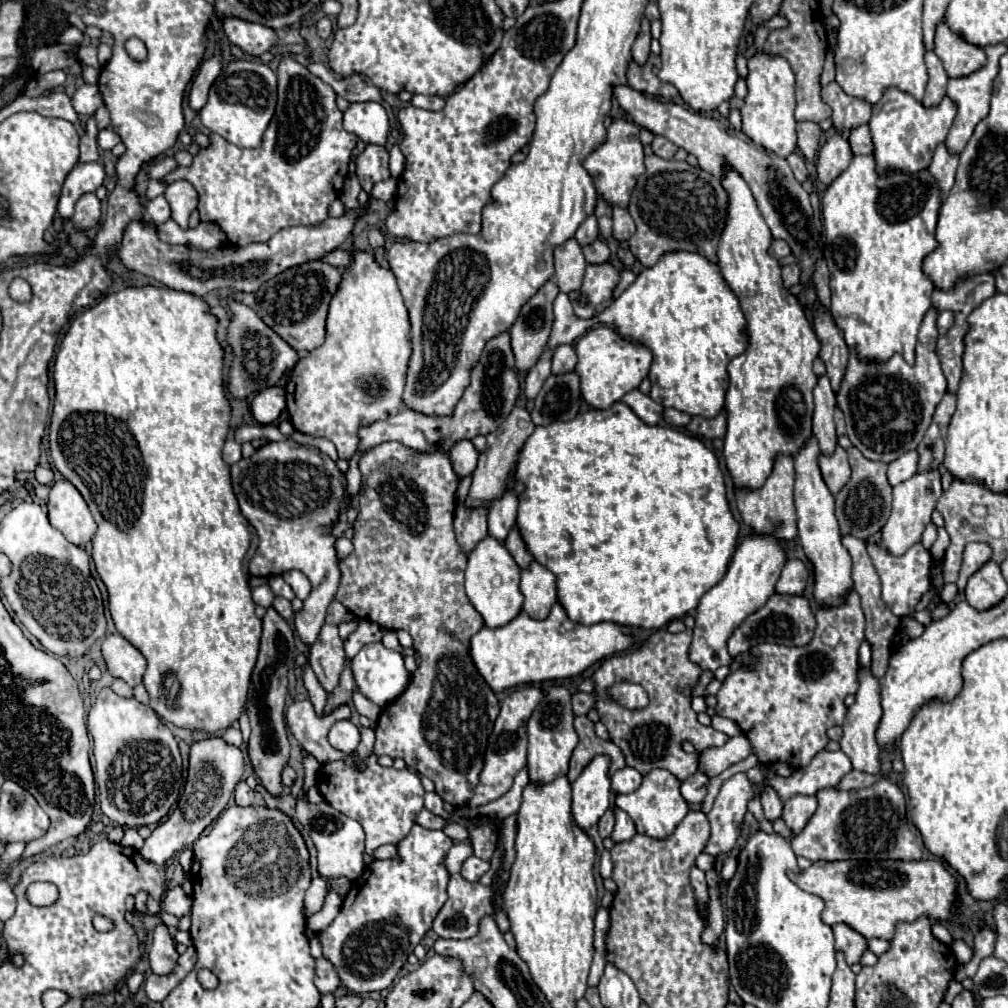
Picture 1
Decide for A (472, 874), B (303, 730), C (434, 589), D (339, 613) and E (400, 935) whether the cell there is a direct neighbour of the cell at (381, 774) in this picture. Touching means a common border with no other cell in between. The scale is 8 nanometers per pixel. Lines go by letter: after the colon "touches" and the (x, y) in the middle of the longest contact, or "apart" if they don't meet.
A: apart
B: touches (331, 761)
C: touches (413, 771)
D: apart
E: touches (407, 834)

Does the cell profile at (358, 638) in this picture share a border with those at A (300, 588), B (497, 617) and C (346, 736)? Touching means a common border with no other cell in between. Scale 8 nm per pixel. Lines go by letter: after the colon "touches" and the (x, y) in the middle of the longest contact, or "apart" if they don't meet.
A: apart
B: apart
C: apart

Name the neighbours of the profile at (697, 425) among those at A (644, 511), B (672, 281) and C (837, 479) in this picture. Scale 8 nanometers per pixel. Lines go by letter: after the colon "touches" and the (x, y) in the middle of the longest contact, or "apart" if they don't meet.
A: touches (691, 434)
B: touches (706, 418)
C: apart

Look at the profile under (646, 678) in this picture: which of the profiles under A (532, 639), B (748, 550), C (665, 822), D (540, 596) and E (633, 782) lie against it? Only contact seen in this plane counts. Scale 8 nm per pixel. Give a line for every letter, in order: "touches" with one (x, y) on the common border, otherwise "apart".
A: touches (612, 655)
B: touches (688, 651)
C: touches (664, 769)
D: apart
E: touches (635, 769)

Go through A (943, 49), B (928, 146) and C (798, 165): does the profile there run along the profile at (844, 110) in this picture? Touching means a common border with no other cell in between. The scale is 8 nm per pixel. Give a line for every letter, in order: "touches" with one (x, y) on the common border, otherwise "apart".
A: apart
B: touches (871, 115)
C: apart

